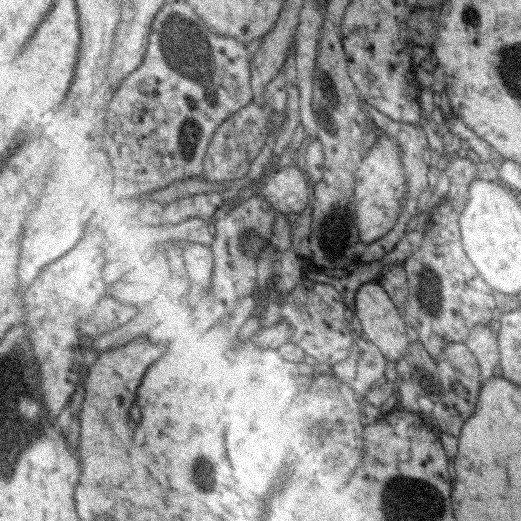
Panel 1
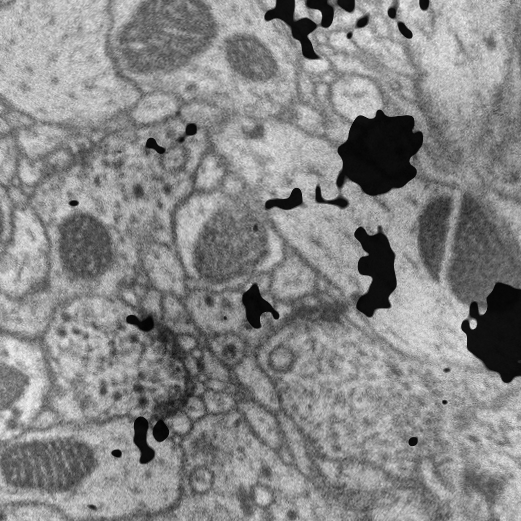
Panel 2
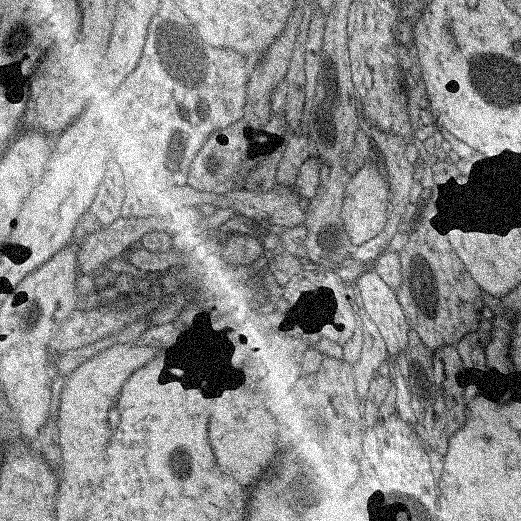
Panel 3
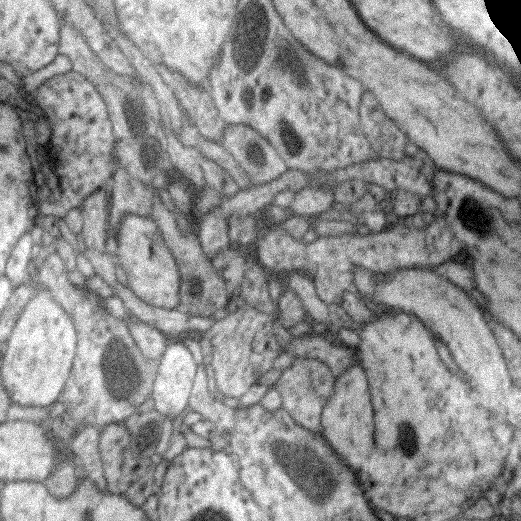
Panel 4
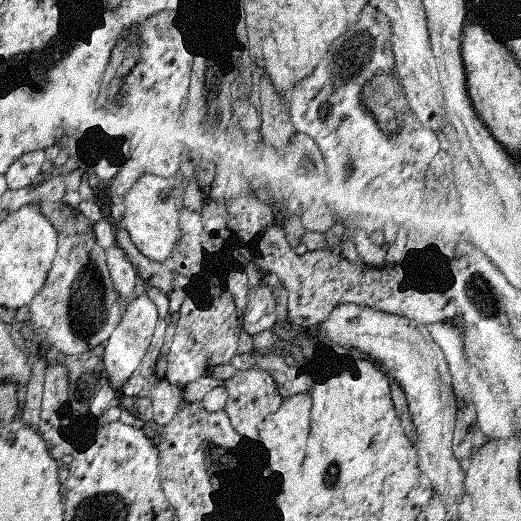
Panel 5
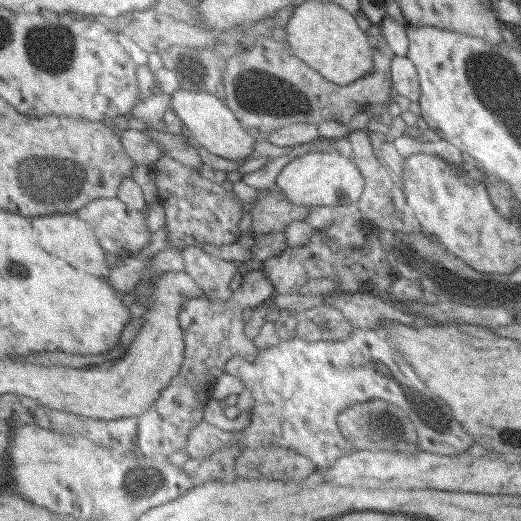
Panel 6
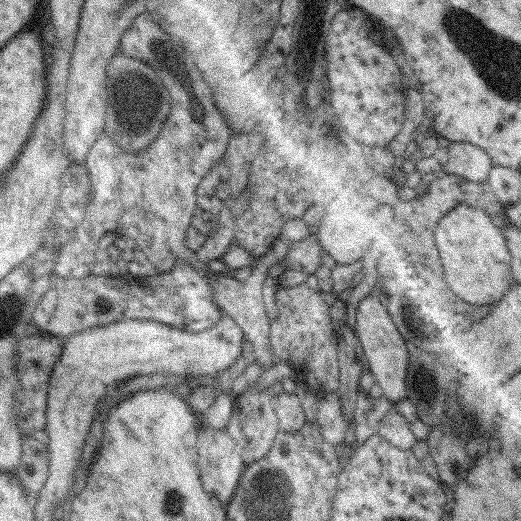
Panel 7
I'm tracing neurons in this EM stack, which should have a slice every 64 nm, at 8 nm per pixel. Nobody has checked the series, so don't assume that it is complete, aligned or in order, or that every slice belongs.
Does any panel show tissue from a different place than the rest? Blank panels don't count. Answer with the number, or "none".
2

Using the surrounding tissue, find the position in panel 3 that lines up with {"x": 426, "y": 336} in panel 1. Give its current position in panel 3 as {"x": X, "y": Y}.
{"x": 426, "y": 331}

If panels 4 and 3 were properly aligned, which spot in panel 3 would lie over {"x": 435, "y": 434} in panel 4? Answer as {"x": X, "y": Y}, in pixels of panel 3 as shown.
{"x": 148, "y": 476}

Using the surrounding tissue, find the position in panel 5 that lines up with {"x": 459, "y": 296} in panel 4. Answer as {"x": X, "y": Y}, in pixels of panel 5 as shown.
{"x": 431, "y": 356}

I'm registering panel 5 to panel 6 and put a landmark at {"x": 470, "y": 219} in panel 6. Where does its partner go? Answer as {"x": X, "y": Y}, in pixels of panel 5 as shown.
{"x": 162, "y": 79}

